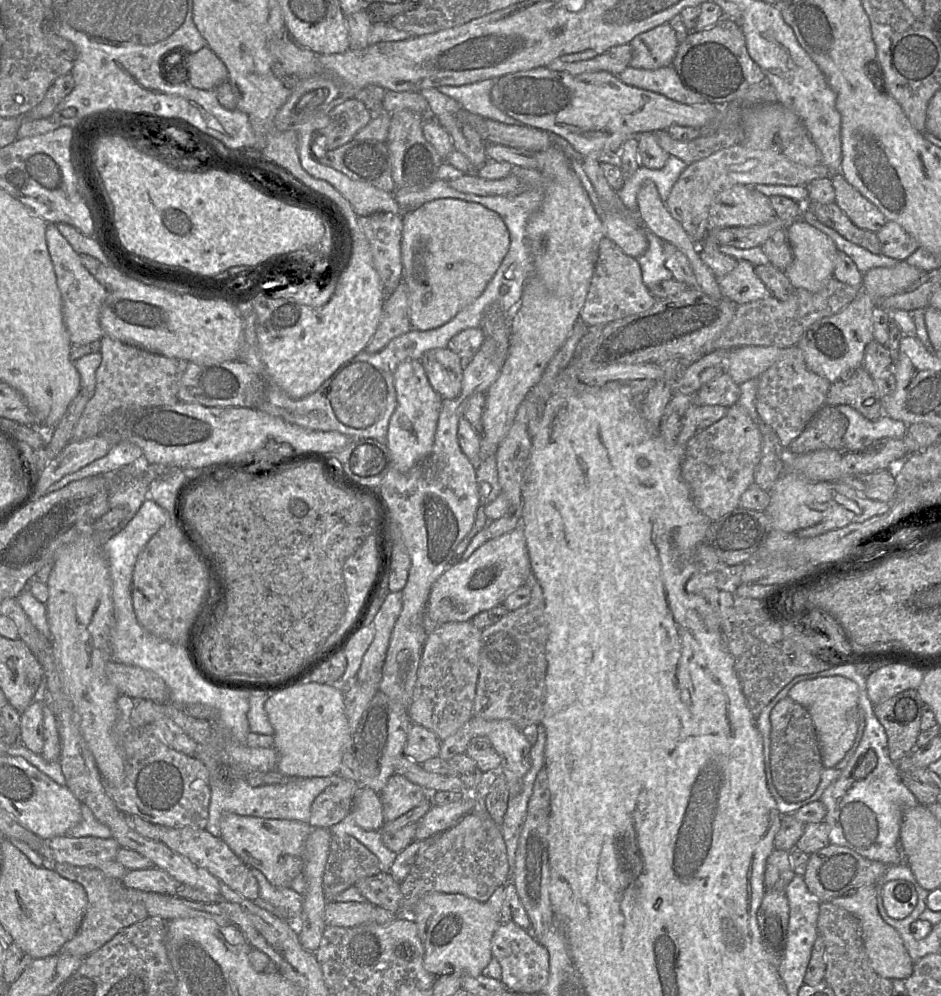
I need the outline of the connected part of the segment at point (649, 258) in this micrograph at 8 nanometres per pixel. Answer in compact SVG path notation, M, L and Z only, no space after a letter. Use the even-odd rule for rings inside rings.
M647 231L647 250L636 258L639 263L642 281L649 289L652 285L672 279L673 275L665 266L663 246L665 241Z

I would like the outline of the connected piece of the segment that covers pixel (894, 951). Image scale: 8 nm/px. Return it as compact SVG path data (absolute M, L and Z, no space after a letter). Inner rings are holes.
M877 885L862 886L848 895L836 897L830 902L851 912L858 918L870 966L878 975L887 979L904 980L911 975L914 963L905 949L899 933L887 924L879 914Z

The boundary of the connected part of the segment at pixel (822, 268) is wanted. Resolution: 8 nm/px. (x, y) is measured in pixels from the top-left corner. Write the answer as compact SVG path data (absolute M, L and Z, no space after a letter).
M802 218L794 220L787 228L787 237L793 260L785 269L784 274L795 289L802 288L810 292L820 291L833 277L835 258L838 252L836 245L826 234L811 226Z

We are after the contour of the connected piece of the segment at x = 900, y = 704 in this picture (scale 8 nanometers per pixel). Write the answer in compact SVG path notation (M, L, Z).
M909 689L874 706L874 713L886 731L889 756L894 763L915 750L922 731L924 705L917 690Z

